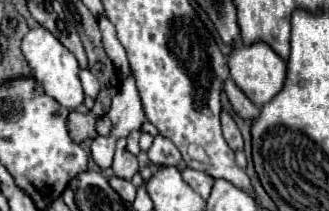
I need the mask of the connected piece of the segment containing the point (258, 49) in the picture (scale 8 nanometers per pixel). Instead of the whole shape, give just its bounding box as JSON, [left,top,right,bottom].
[228,42,286,108]

